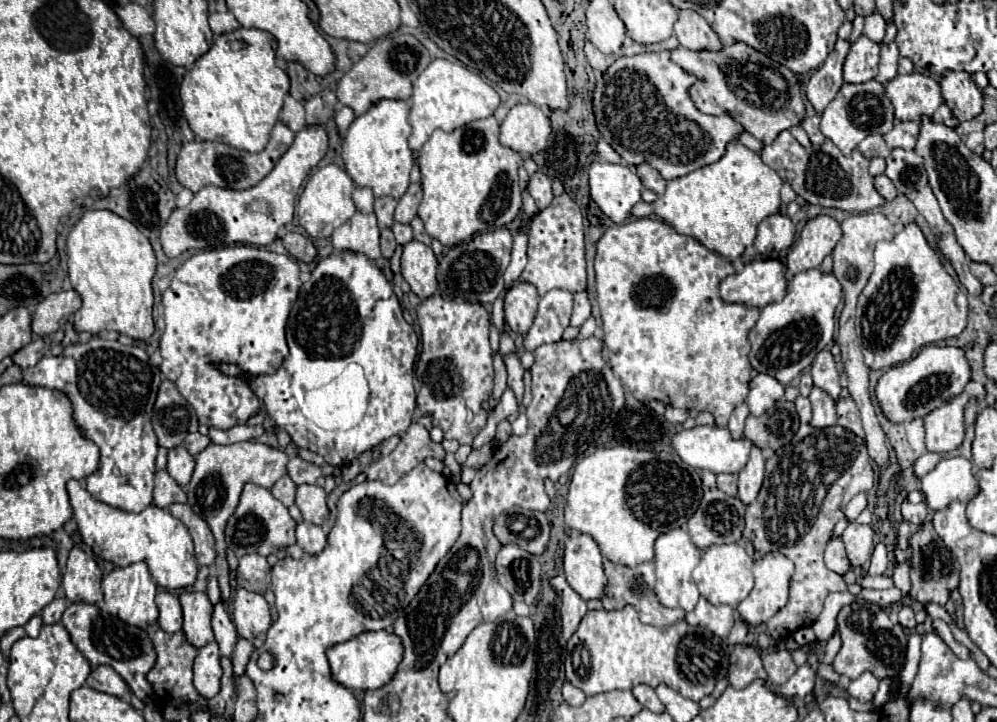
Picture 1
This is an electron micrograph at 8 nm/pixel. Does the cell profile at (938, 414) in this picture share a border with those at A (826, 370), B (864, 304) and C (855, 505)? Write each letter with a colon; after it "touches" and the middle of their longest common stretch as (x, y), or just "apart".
A: apart
B: apart
C: apart

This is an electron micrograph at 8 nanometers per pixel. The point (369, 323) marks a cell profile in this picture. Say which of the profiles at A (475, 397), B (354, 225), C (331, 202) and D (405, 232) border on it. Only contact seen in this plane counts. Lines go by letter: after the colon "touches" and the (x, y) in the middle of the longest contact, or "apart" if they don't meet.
A: touches (414, 367)
B: touches (358, 252)
C: apart
D: apart

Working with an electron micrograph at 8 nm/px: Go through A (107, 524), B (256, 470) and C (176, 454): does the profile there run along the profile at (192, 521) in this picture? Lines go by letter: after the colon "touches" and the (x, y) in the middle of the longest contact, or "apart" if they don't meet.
A: touches (189, 534)
B: touches (209, 528)
C: apart

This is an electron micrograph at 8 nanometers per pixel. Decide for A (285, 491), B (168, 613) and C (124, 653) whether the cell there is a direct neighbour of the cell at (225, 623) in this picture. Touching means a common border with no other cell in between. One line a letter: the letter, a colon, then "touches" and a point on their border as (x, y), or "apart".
A: apart
B: apart
C: apart

